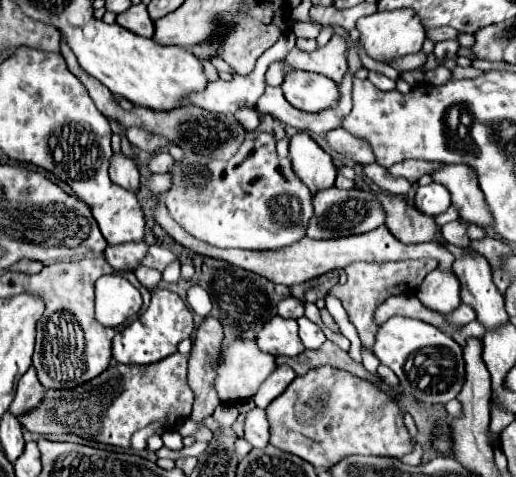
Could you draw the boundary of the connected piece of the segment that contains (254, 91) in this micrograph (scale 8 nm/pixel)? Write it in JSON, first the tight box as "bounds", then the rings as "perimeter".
{"bounds":[189,31,295,113],"perimeter":[[[287,31],[271,49],[267,49],[267,51],[257,59],[255,69],[253,69],[249,75],[245,75],[245,77],[233,75],[231,81],[221,81],[221,79],[211,81],[201,93],[193,93],[193,97],[189,97],[189,103],[195,105],[195,107],[201,107],[201,109],[207,109],[207,111],[211,111],[211,113],[235,113],[235,111],[239,109],[239,105],[255,107],[257,99],[263,95],[263,91],[265,91],[265,87],[267,87],[267,85],[265,85],[265,71],[267,71],[267,67],[269,67],[273,61],[283,59],[283,55],[287,55],[287,51],[293,49],[293,45],[295,45],[295,35],[293,35],[293,31]]]}

